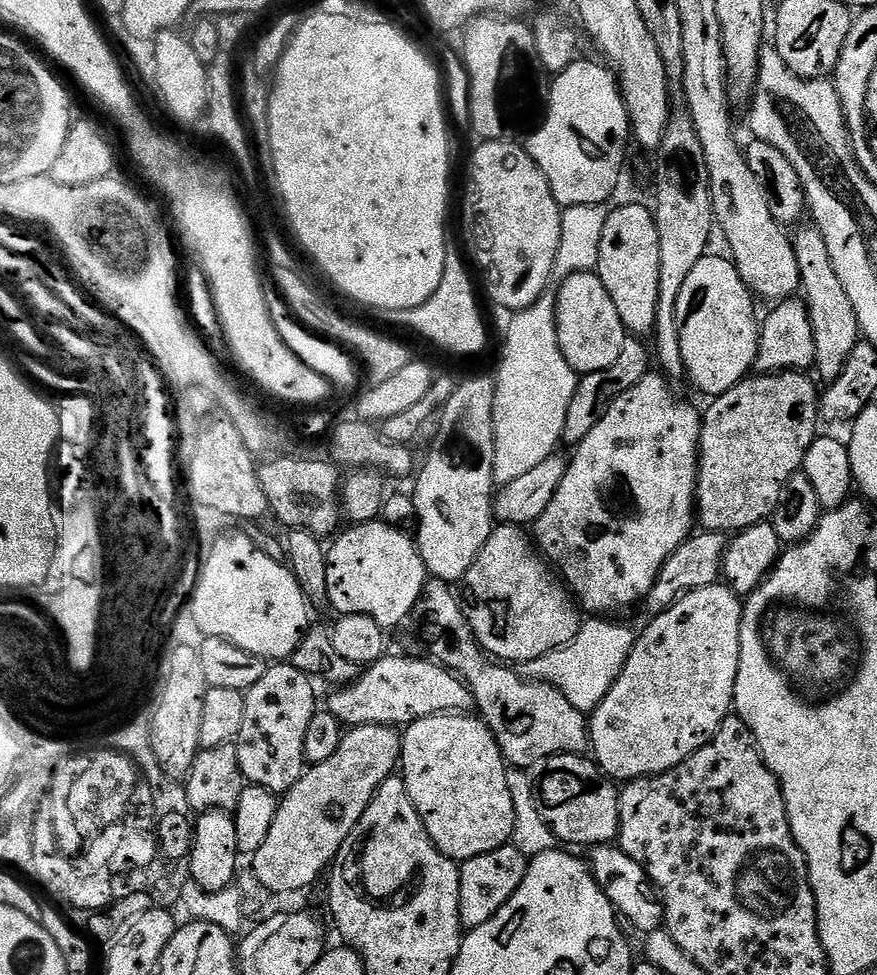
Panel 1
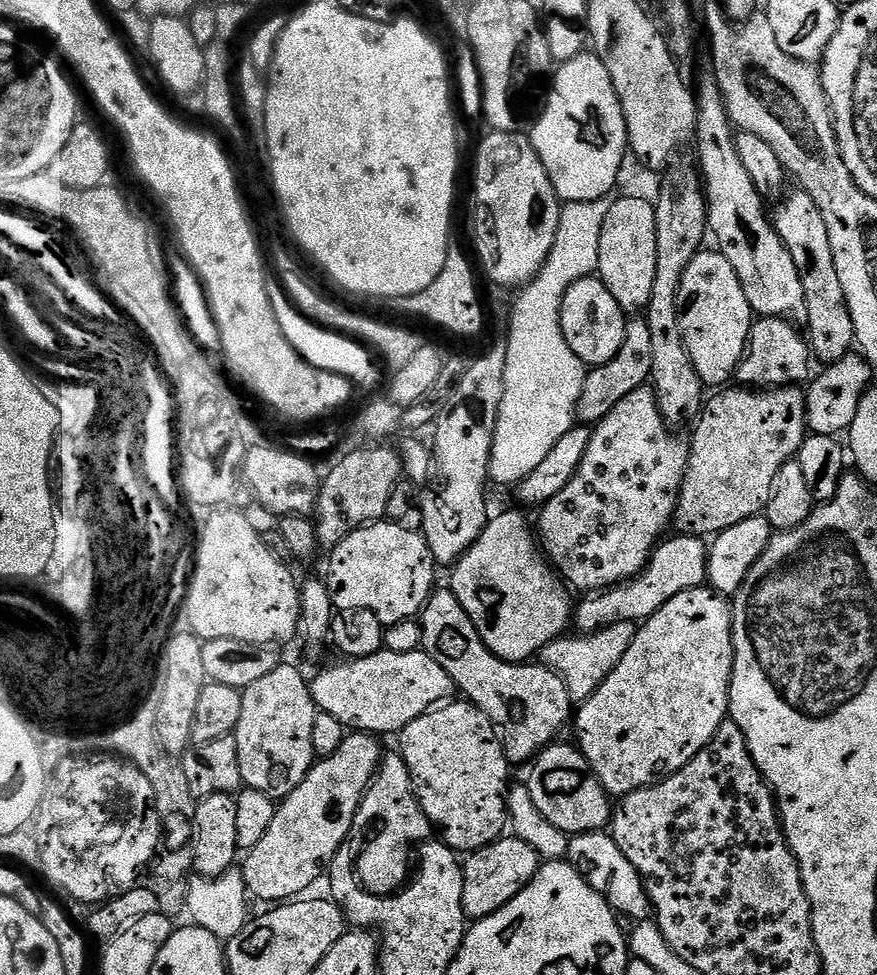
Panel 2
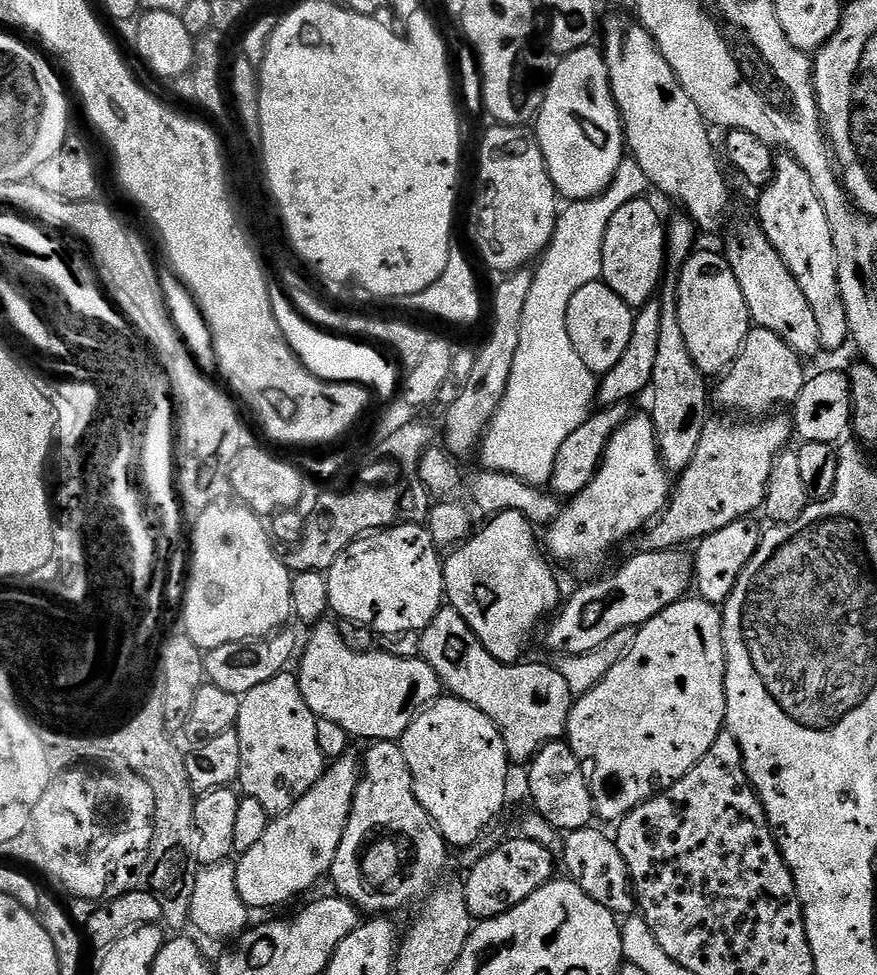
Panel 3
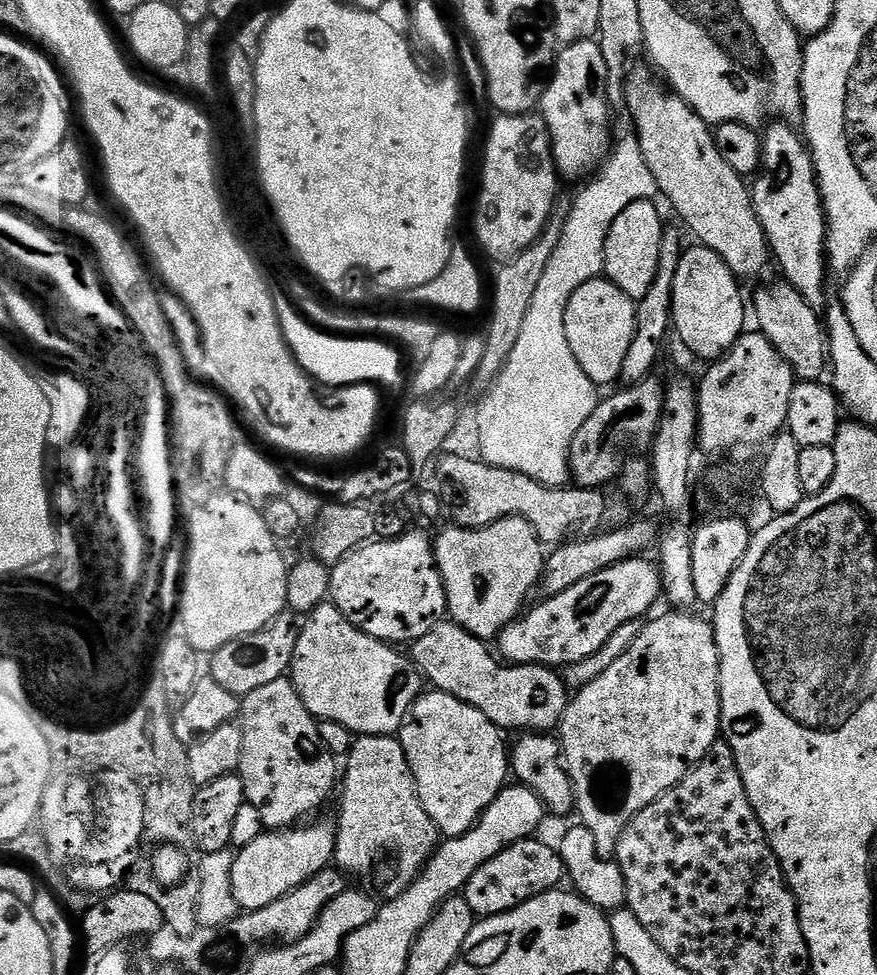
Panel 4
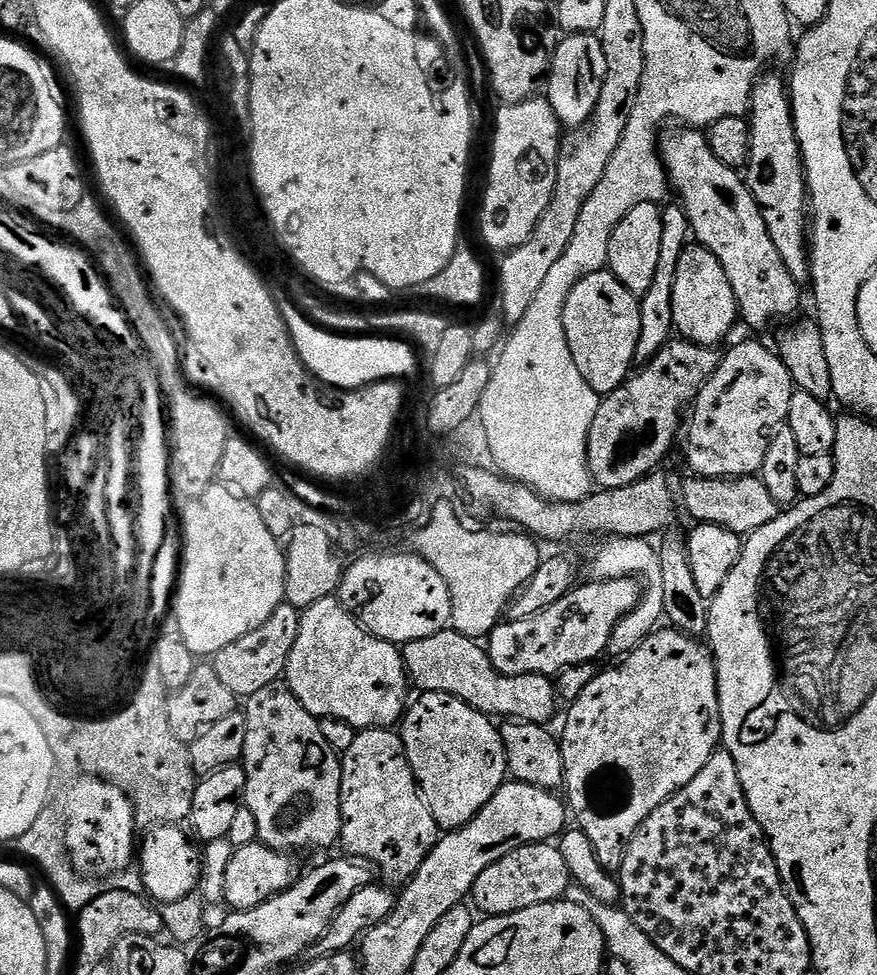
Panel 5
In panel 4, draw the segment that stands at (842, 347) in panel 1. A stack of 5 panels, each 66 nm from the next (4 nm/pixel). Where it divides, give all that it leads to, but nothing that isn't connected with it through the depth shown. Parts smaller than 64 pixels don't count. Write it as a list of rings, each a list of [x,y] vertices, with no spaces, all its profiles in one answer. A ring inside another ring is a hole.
[[[772,122],[763,129],[760,141],[760,173],[751,181],[752,205],[754,214],[758,214],[758,222],[768,239],[768,250],[771,259],[780,267],[783,279],[818,313],[825,311],[830,297],[828,292],[828,276],[830,269],[826,259],[826,237],[828,222],[824,219],[824,200],[820,196],[820,183],[816,180],[816,168],[812,164],[812,154],[805,137],[796,132],[791,123]]]

